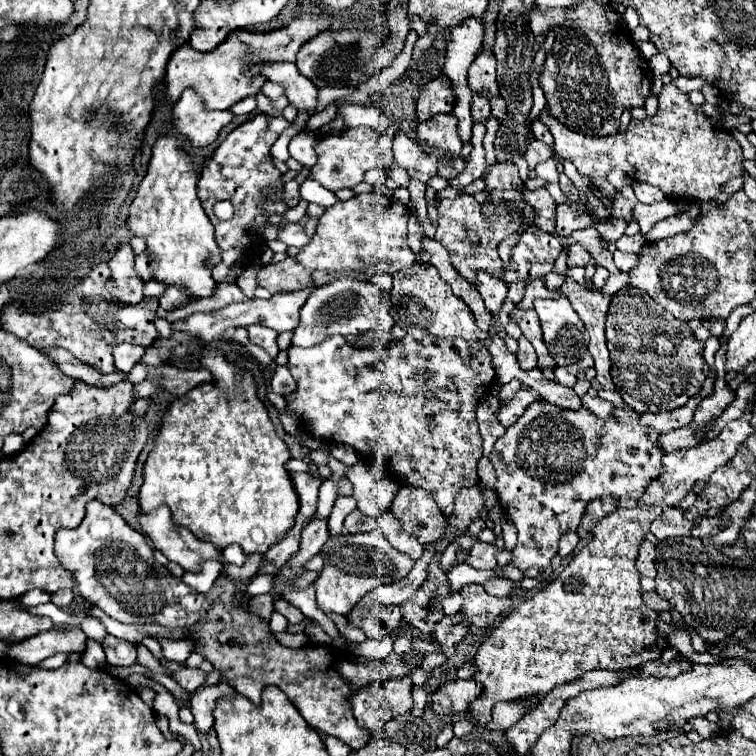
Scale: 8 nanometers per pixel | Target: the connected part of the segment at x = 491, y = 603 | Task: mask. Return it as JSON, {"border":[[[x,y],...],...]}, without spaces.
{"border":[[[468,584],[460,590],[460,594],[464,604],[458,614],[468,622],[468,634],[472,636],[470,644],[478,648],[478,644],[484,640],[484,632],[510,608],[510,600],[490,596],[480,584]]]}

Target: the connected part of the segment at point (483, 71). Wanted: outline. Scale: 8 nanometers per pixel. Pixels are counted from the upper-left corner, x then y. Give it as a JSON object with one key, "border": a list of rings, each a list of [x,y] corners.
{"border":[[[484,46],[482,52],[472,62],[470,72],[468,72],[468,84],[474,92],[482,92],[484,96],[496,96],[498,94],[496,58],[494,58],[490,46]]]}

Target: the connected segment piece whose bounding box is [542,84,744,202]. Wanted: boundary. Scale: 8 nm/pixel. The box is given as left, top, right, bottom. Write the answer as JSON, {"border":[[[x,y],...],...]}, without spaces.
{"border":[[[672,84],[662,86],[656,114],[652,118],[632,120],[624,134],[590,138],[568,130],[546,114],[542,122],[554,136],[558,156],[568,158],[582,176],[606,178],[612,168],[622,168],[628,178],[660,188],[670,202],[712,200],[722,194],[722,186],[728,180],[744,174],[740,144],[728,132],[712,128],[700,106],[694,106]]]}

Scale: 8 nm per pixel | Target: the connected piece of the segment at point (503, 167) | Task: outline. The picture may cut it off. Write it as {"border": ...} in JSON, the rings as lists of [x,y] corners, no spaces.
{"border":[[[496,162],[488,174],[484,176],[486,180],[486,192],[490,190],[524,190],[524,182],[518,176],[518,168],[514,162]]]}

